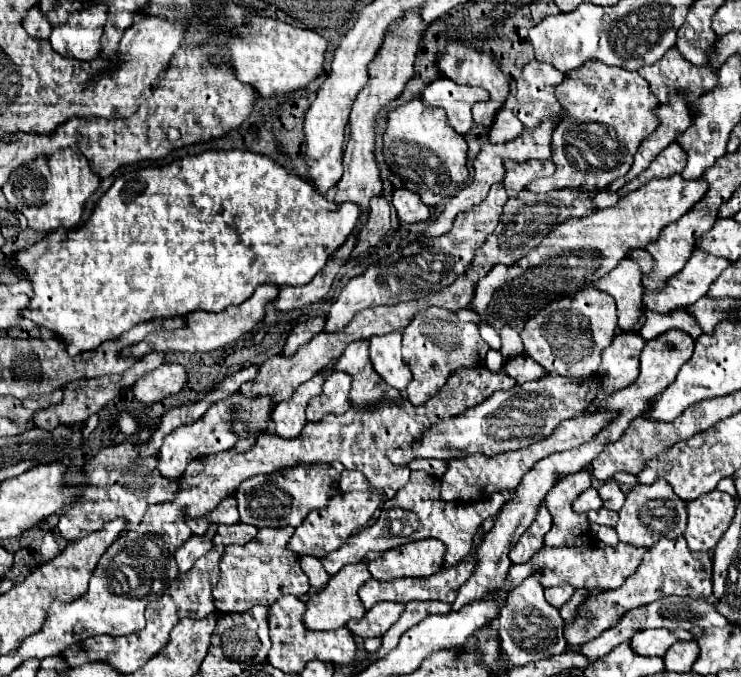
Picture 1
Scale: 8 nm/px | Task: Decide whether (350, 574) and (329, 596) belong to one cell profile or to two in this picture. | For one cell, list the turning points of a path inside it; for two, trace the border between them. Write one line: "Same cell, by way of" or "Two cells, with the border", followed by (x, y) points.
Same cell, by way of (339, 583)

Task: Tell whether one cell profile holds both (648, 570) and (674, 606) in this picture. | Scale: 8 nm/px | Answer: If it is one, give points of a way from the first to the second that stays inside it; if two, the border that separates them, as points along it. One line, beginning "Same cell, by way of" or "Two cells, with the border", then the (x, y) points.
Two cells, with the border (598, 637), (609, 627), (616, 625), (622, 619), (622, 616), (625, 616), (630, 610), (648, 605), (663, 597), (687, 596), (693, 599), (711, 600)

